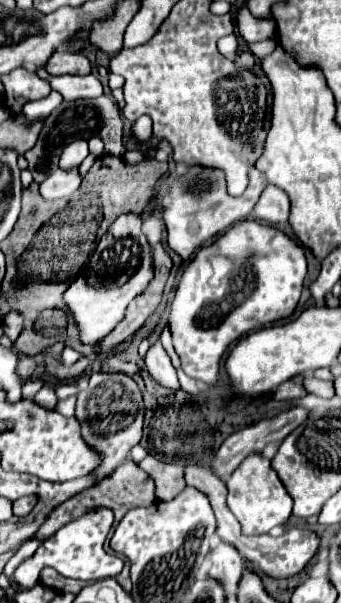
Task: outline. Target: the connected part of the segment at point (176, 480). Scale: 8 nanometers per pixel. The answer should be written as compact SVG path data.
M147 455L139 467L143 471L155 471L155 495L159 501L173 499L183 487L183 463L165 463L153 455Z

